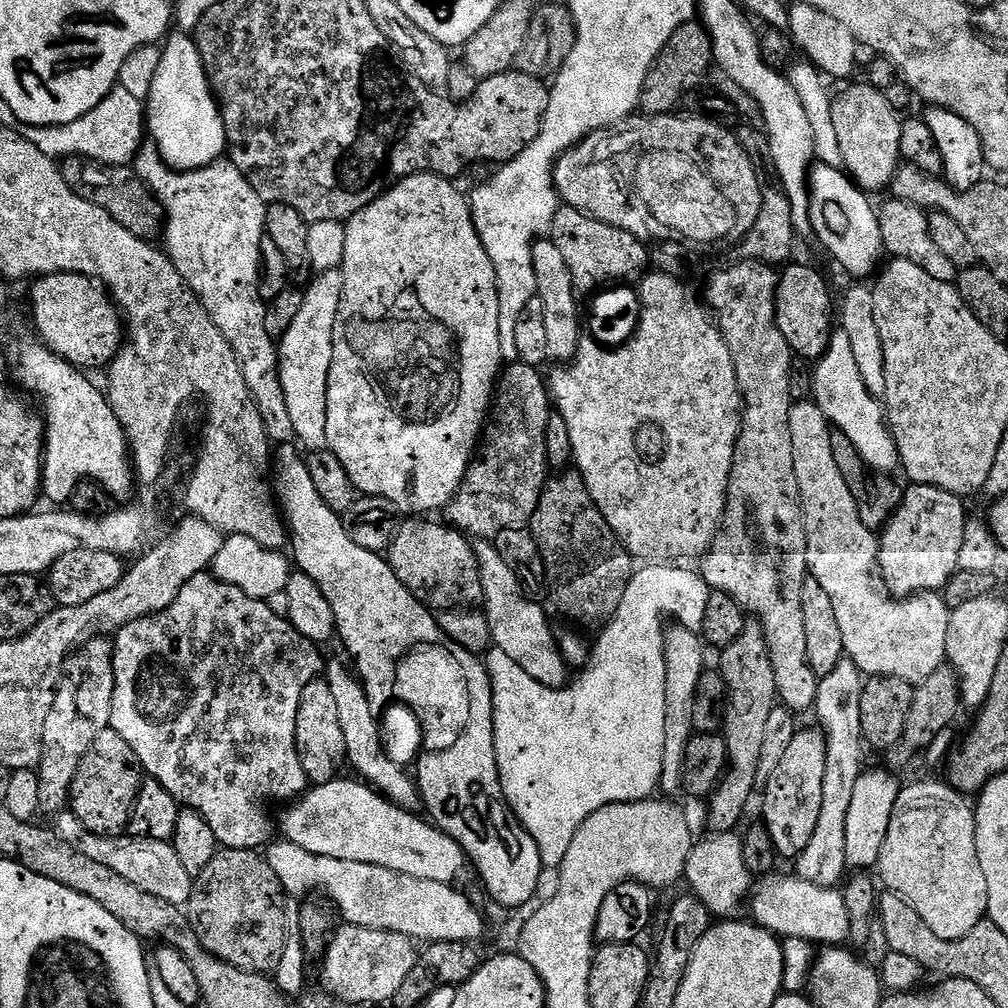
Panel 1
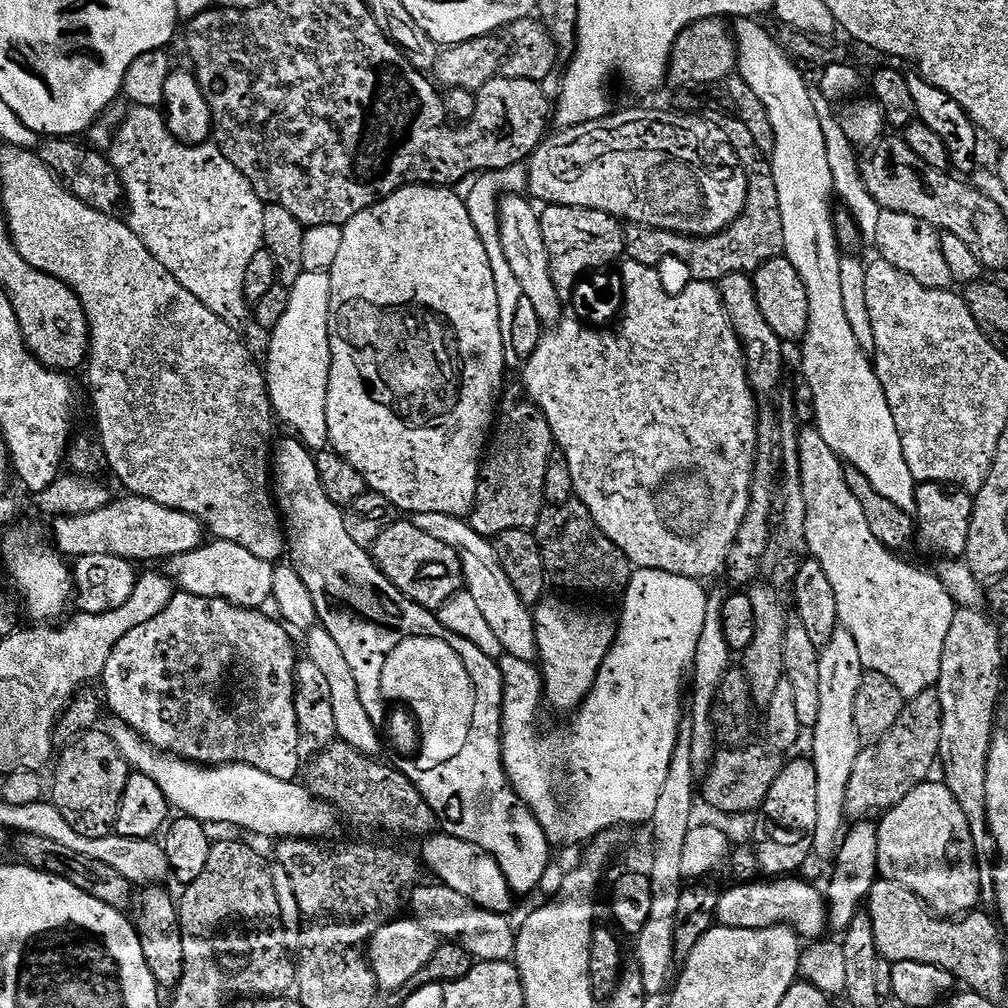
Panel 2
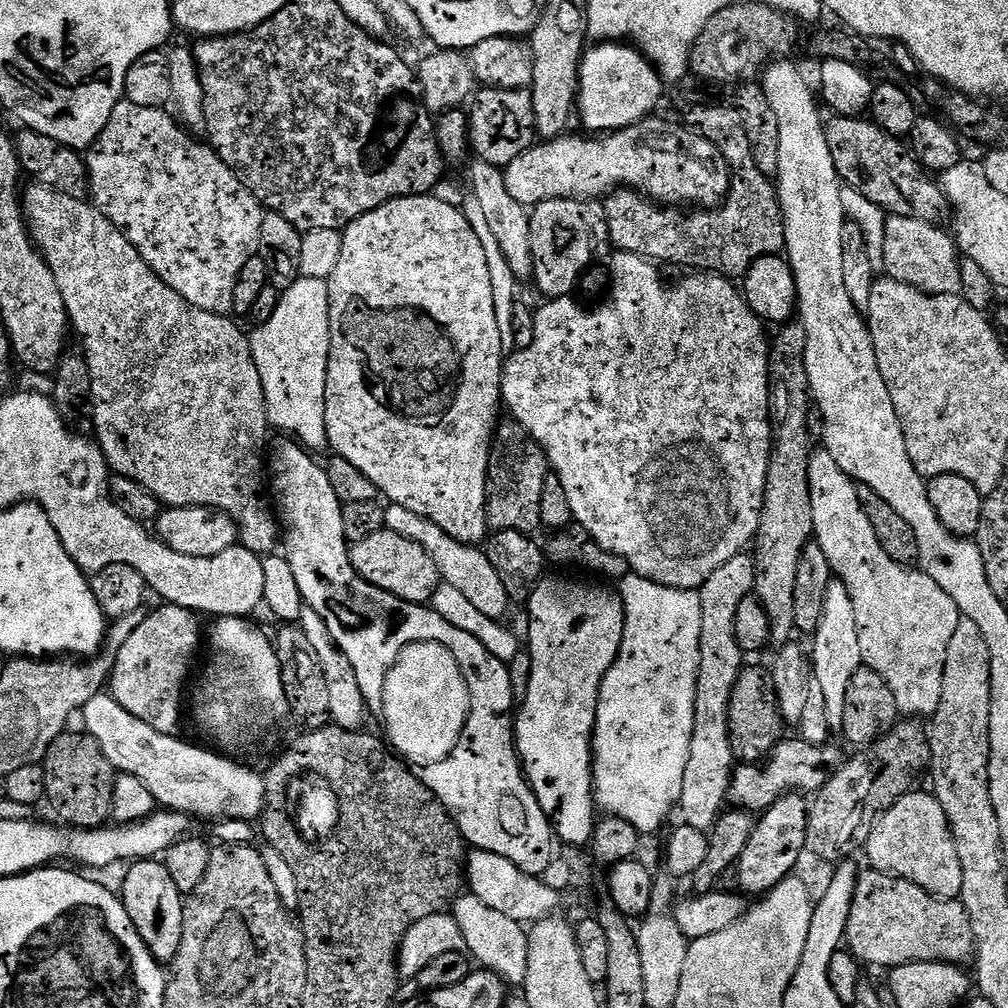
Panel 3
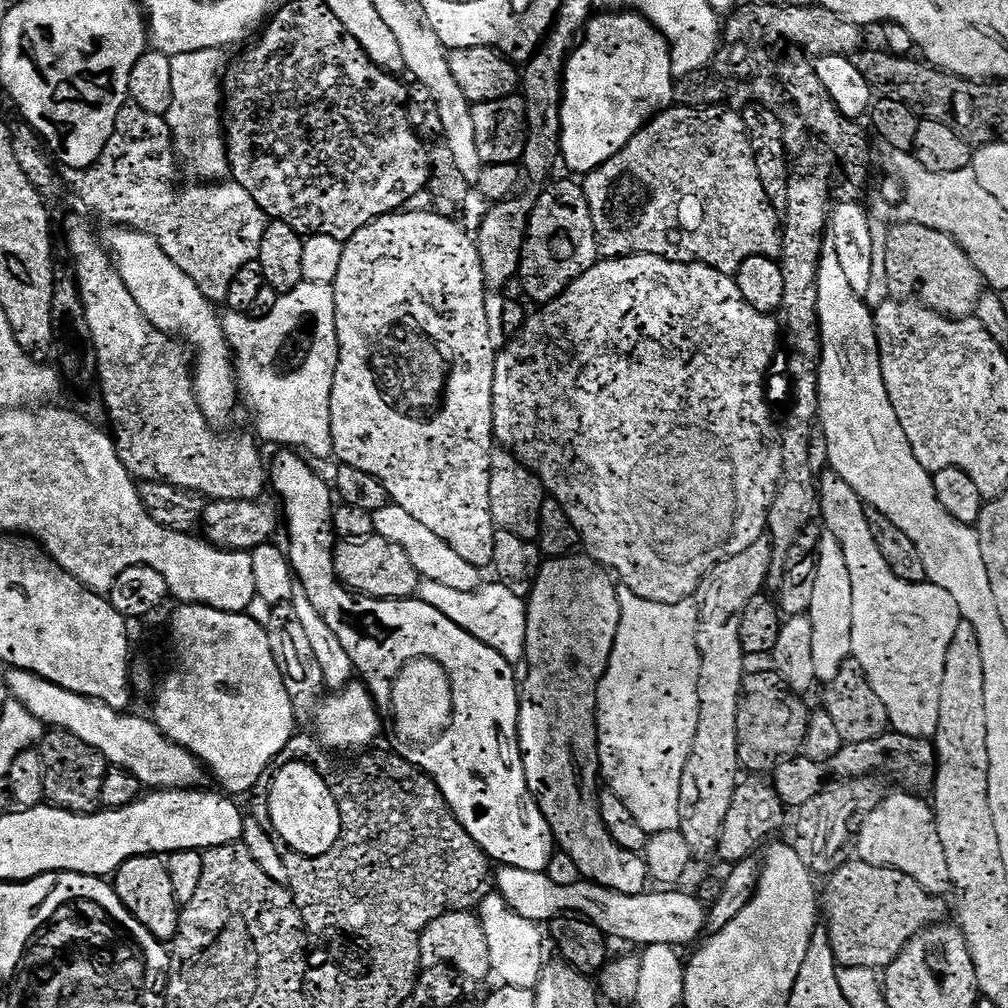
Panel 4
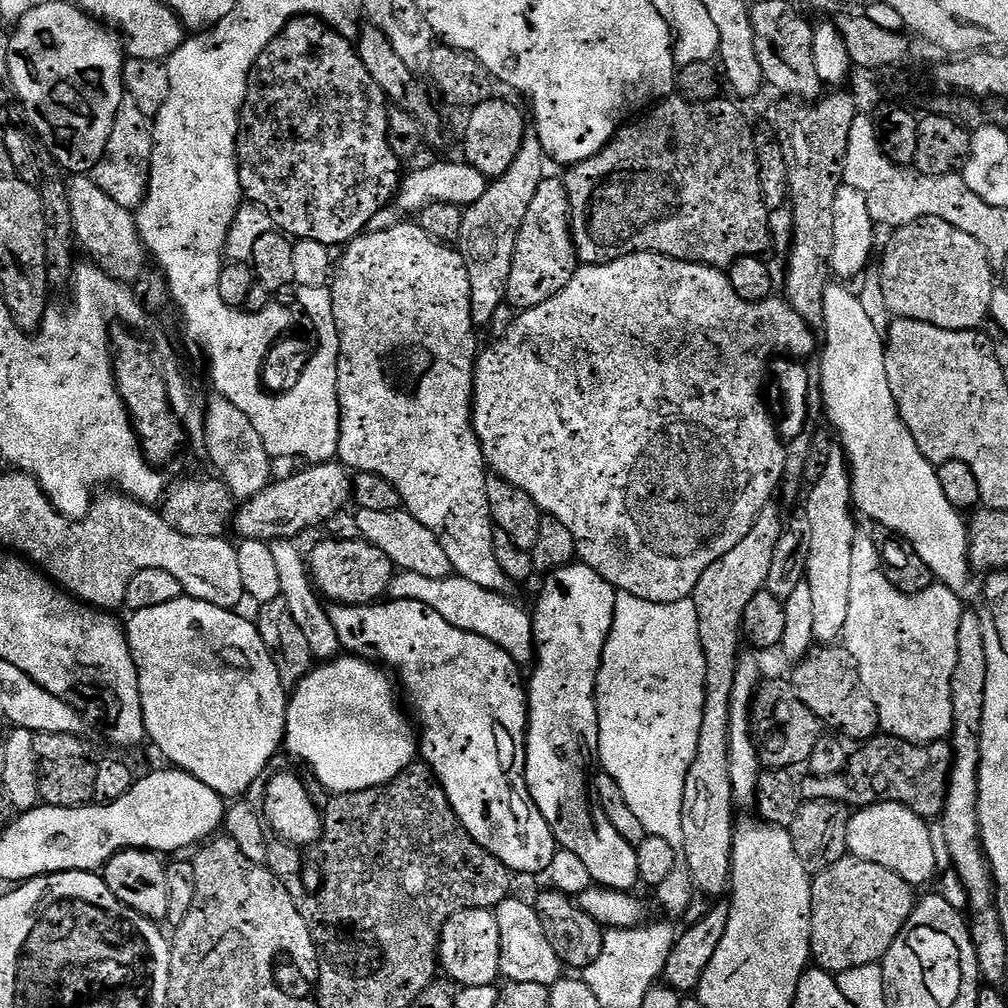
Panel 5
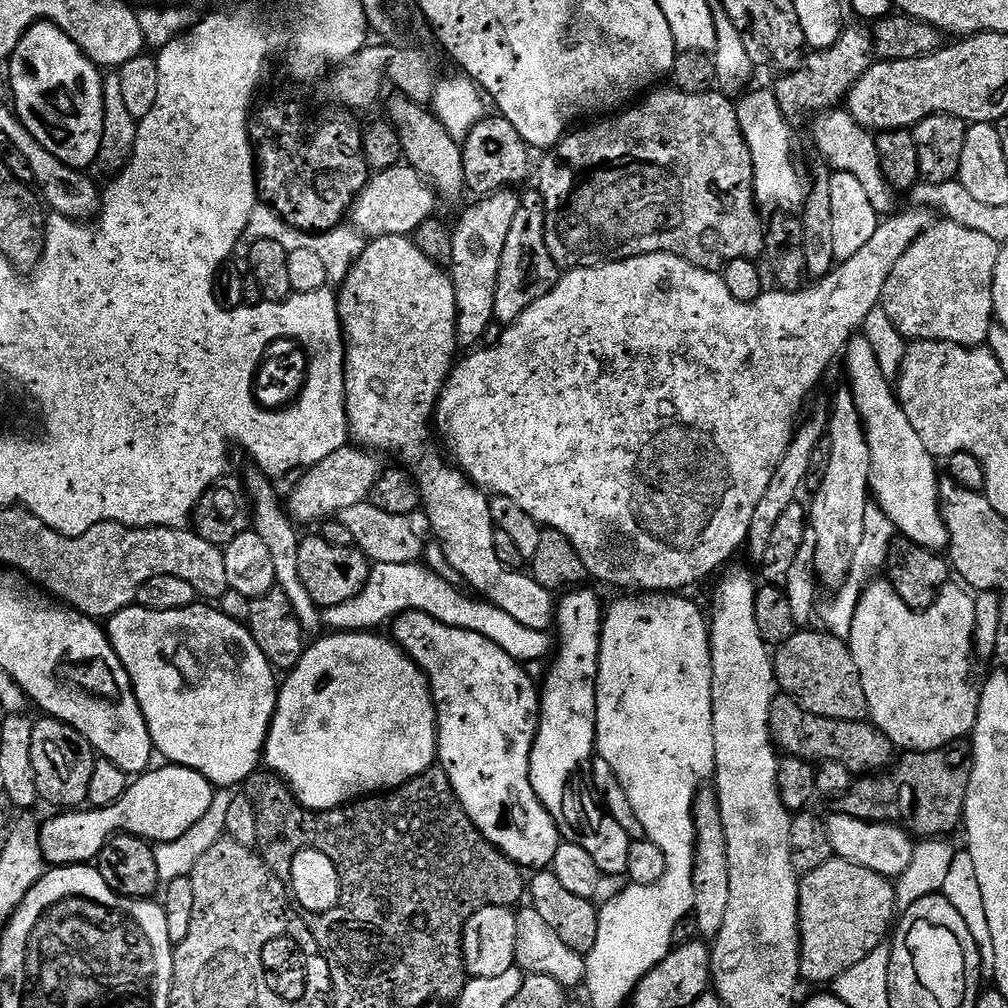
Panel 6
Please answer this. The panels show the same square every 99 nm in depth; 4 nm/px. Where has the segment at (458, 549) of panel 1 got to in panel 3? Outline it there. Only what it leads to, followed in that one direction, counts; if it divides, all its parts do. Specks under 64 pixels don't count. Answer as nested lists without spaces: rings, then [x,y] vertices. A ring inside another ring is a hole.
[[[387,530],[370,534],[370,538],[362,538],[362,542],[351,545],[350,551],[352,565],[359,576],[411,604],[427,605],[442,583],[434,558],[430,558],[430,554],[418,546],[418,542],[402,538],[402,534]]]

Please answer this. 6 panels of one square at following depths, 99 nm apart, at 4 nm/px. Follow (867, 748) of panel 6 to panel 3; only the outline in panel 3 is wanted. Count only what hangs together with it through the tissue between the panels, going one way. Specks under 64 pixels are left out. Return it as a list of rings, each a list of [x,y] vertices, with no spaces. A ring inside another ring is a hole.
[[[745,666],[740,669],[738,674],[738,682],[734,682],[734,690],[730,694],[730,742],[732,743],[732,755],[740,764],[757,764],[758,761],[763,760],[764,757],[770,754],[770,750],[774,750],[774,746],[779,744],[781,740],[786,736],[786,725],[783,720],[782,714],[779,712],[779,702],[776,700],[774,682],[772,681],[771,671],[767,667],[764,668],[751,668],[751,666]]]

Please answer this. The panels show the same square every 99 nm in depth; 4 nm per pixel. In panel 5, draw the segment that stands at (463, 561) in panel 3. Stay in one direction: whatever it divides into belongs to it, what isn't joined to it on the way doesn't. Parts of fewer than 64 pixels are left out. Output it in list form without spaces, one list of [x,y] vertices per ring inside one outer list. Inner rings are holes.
[[[359,510],[356,517],[361,537],[378,546],[378,550],[382,550],[382,554],[386,554],[400,572],[422,574],[422,578],[435,580],[453,575],[450,558],[446,558],[446,550],[442,550],[436,535],[426,530],[426,526],[422,526],[422,522],[415,520],[409,512],[401,510],[382,514],[378,510]]]

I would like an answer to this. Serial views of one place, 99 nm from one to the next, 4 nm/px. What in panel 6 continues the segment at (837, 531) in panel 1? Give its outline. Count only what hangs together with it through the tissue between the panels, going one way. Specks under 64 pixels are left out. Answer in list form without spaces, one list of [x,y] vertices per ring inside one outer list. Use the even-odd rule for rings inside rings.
[[[876,578],[865,588],[858,602],[858,610],[854,610],[854,622],[852,623],[850,634],[846,637],[846,643],[852,651],[854,662],[858,666],[858,674],[862,678],[862,690],[866,690],[868,716],[871,723],[875,724],[878,730],[882,730],[882,734],[886,734],[886,738],[890,738],[890,742],[897,749],[909,752],[929,752],[935,748],[945,748],[947,744],[953,744],[956,740],[965,739],[976,726],[978,706],[980,705],[980,688],[974,681],[968,680],[972,676],[972,660],[974,661],[972,643],[974,642],[974,606],[976,605],[976,596],[967,587],[961,586],[959,583],[956,583],[956,585],[955,583],[949,582],[945,584],[939,594],[936,595],[936,601],[930,607],[922,612],[915,612],[910,606],[906,606],[906,602],[902,602],[902,598],[892,589],[892,585],[888,583],[887,579]]]

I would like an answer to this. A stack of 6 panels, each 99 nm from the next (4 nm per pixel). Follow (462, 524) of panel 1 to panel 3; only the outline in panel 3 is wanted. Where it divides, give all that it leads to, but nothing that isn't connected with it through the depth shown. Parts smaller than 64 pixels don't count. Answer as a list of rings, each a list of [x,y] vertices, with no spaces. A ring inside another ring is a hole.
[[[505,419],[494,433],[492,451],[488,454],[486,514],[489,529],[498,532],[518,530],[535,533],[535,528],[541,527],[542,490],[546,486],[548,475],[550,465],[543,450],[532,441],[526,429],[516,423],[515,419]]]

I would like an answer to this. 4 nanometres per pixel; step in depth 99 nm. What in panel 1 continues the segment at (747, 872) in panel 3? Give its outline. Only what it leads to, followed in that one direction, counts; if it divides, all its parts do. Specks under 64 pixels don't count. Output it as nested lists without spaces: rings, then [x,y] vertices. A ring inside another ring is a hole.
[[[797,731],[786,754],[780,761],[768,784],[763,785],[764,819],[762,824],[767,828],[773,850],[777,857],[795,861],[797,856],[810,846],[814,830],[818,826],[818,814],[822,814],[822,782],[826,782],[826,754],[828,744],[824,733]]]

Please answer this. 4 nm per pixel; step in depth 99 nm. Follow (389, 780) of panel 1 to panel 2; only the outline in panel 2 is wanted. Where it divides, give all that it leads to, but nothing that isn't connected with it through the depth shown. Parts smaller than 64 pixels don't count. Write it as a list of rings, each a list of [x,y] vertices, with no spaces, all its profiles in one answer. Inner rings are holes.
[[[317,626],[307,633],[306,640],[308,640],[307,659],[312,660],[314,666],[318,666],[318,670],[322,670],[327,684],[330,685],[330,702],[334,706],[334,726],[339,743],[354,746],[354,750],[367,756],[379,757],[380,740],[382,744],[381,729],[376,729],[370,709],[362,706],[362,698],[358,694],[358,682],[354,682],[354,670],[350,670],[346,657],[342,655],[342,649],[338,647],[338,642],[334,642],[334,638],[330,638],[330,634],[322,626]]]

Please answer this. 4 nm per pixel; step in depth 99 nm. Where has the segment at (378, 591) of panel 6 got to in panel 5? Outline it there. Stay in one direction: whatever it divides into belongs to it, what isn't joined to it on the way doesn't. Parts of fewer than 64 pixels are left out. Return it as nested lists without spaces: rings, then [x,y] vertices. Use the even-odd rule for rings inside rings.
[[[400,572],[392,577],[390,596],[394,600],[422,602],[438,610],[438,614],[442,614],[446,622],[463,632],[473,632],[482,638],[490,638],[490,642],[506,650],[506,654],[510,654],[512,661],[518,665],[528,666],[533,663],[536,642],[532,633],[532,616],[528,608],[519,608],[514,601],[507,600],[509,597],[503,592],[491,592],[482,586],[474,586],[474,582],[455,574],[444,580],[435,580],[422,578],[422,574]]]

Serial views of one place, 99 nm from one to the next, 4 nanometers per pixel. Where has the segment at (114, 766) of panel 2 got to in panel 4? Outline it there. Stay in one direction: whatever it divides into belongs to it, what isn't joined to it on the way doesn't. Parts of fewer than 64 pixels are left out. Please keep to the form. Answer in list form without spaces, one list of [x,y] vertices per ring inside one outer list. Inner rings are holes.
[[[48,730],[38,745],[38,751],[44,767],[44,794],[49,805],[81,814],[101,807],[102,782],[110,765],[98,749],[69,732]]]

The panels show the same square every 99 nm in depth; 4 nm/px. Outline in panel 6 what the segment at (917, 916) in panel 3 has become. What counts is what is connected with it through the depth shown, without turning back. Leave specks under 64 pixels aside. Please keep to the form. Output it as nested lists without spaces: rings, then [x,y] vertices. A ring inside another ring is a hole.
[[[831,859],[817,863],[816,869],[803,873],[800,880],[800,978],[812,984],[831,985],[839,976],[846,974],[850,966],[858,966],[866,954],[885,943],[898,912],[896,890],[889,877],[866,870],[866,866],[858,866],[854,862]]]

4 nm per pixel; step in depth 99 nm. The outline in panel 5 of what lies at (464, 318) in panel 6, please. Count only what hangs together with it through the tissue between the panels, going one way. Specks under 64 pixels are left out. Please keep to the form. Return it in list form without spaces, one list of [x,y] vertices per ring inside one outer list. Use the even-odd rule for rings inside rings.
[[[534,134],[525,135],[518,158],[510,162],[510,170],[495,177],[482,198],[463,209],[458,251],[464,255],[466,274],[470,274],[470,314],[473,325],[488,326],[494,310],[506,303],[518,230],[522,226],[522,218],[526,218],[526,210],[530,210],[530,201],[534,199],[538,186],[546,178],[544,164],[546,157],[542,142]]]

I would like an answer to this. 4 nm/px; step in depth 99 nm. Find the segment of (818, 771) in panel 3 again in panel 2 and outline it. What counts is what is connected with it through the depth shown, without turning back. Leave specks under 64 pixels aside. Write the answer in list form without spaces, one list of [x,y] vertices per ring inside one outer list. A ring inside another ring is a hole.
[[[741,746],[731,750],[717,751],[716,757],[708,765],[698,784],[698,792],[712,808],[725,812],[728,816],[740,816],[743,812],[755,813],[764,803],[766,794],[770,794],[770,786],[778,778],[782,767],[779,755],[768,748],[759,746]]]

